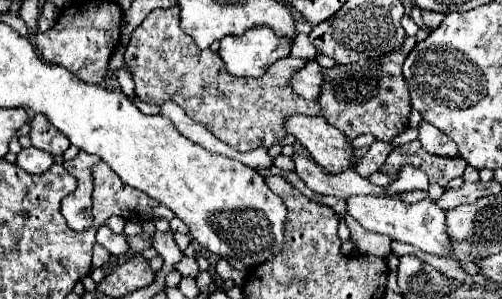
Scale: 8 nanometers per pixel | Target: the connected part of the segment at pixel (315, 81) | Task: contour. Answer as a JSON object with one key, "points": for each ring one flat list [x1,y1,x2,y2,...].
{"points":[[310,60,302,70,294,72,294,76,290,80,292,90,306,100,316,100,320,94,320,88,322,88,322,72,320,70,322,68,314,60]]}

